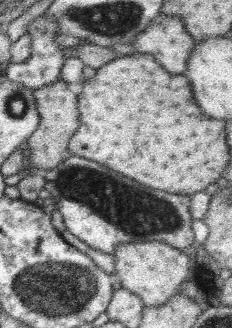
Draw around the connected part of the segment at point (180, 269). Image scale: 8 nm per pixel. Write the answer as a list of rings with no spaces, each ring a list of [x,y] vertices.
[[[162,241],[127,242],[116,246],[113,255],[114,273],[120,278],[122,288],[137,294],[148,307],[163,305],[192,276],[190,255]]]

